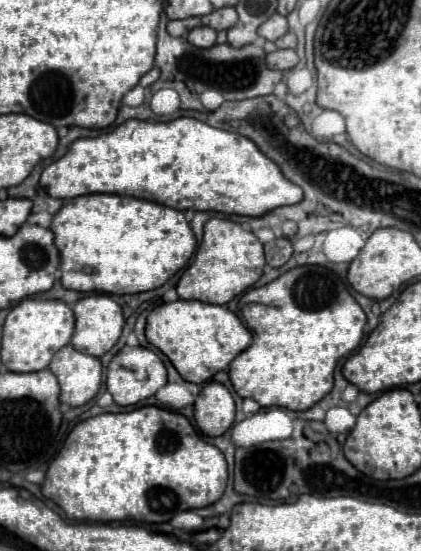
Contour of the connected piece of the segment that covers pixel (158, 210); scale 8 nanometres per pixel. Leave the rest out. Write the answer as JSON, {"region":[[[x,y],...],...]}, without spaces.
{"region":[[[82,195],[66,201],[54,215],[50,229],[56,235],[56,247],[60,249],[62,285],[82,293],[142,293],[162,287],[176,271],[188,265],[196,237],[184,219],[184,213],[160,203],[126,197],[126,195]]]}

